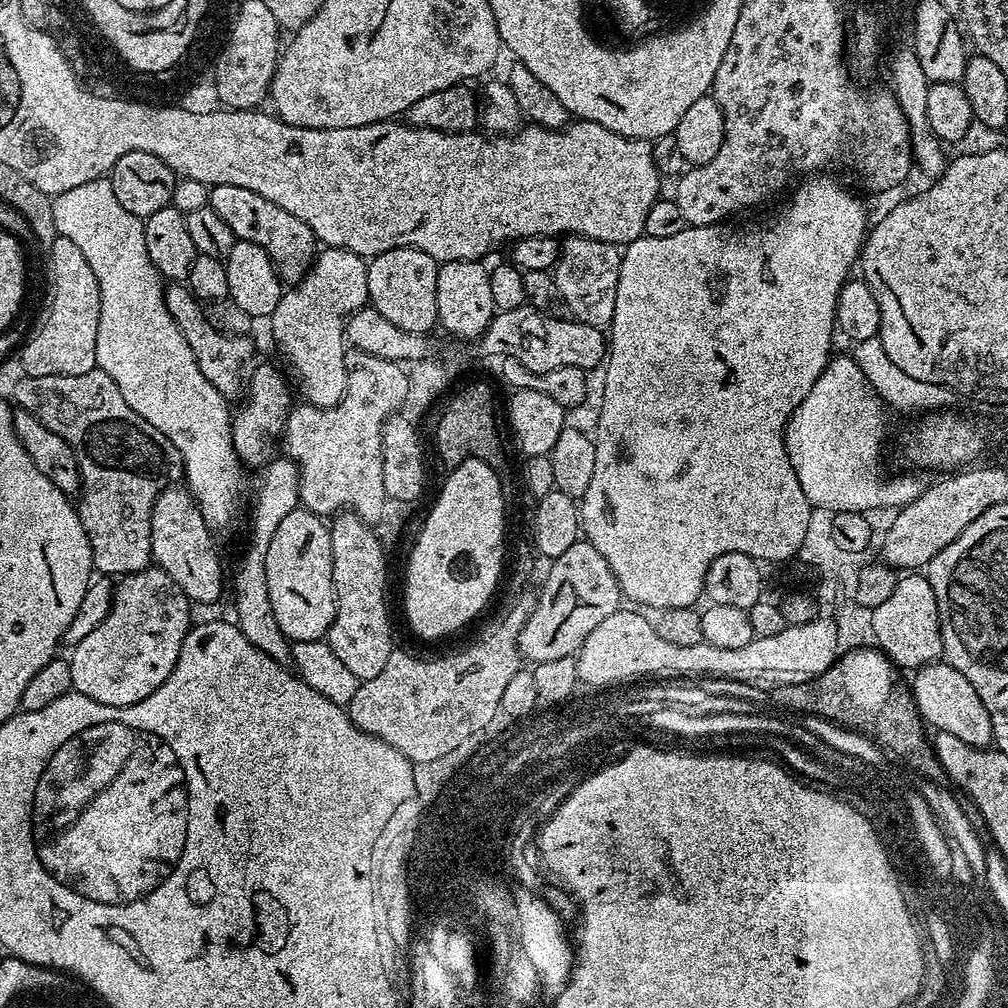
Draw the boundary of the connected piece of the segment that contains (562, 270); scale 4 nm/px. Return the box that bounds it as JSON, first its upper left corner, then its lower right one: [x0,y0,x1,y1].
[554,236,621,329]

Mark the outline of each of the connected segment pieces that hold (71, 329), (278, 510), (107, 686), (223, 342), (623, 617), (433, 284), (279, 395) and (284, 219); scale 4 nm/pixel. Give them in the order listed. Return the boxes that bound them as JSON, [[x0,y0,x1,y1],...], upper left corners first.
[[19,235,100,376],[236,462,300,666],[68,566,190,708],[164,283,253,398],[575,610,724,687],[367,248,438,334],[231,364,294,465],[206,184,318,282]]

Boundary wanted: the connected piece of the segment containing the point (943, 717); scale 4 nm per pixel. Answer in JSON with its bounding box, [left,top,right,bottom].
[910,662,993,748]

